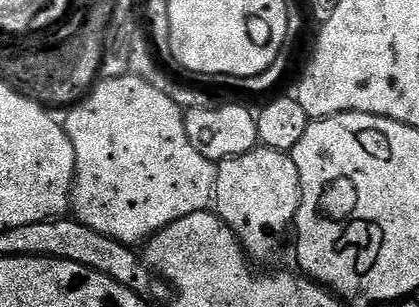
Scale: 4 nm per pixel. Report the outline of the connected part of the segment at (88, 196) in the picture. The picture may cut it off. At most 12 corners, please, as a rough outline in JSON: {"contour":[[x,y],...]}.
{"contour":[[130,75],[66,113],[74,220],[139,247],[215,196],[184,110]]}

